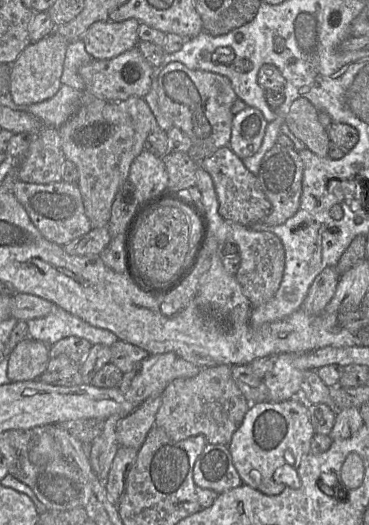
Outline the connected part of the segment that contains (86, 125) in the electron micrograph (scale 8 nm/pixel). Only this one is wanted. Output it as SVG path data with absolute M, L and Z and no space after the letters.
M84 92L78 112L58 128L65 158L72 161L78 169L77 186L92 228L108 226L112 203L118 189L128 179L133 160L145 149L146 138L158 127L144 98L130 97L125 101L108 102Z

